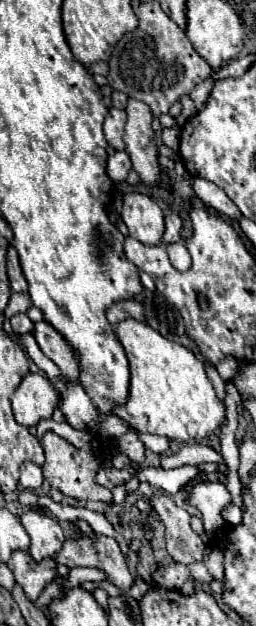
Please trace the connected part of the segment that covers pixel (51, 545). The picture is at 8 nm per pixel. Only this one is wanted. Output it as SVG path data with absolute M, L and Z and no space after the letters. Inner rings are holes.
M30 508L20 516L22 526L30 534L30 554L36 562L48 556L56 556L64 544L64 530L60 528L58 520L42 512L40 508Z

